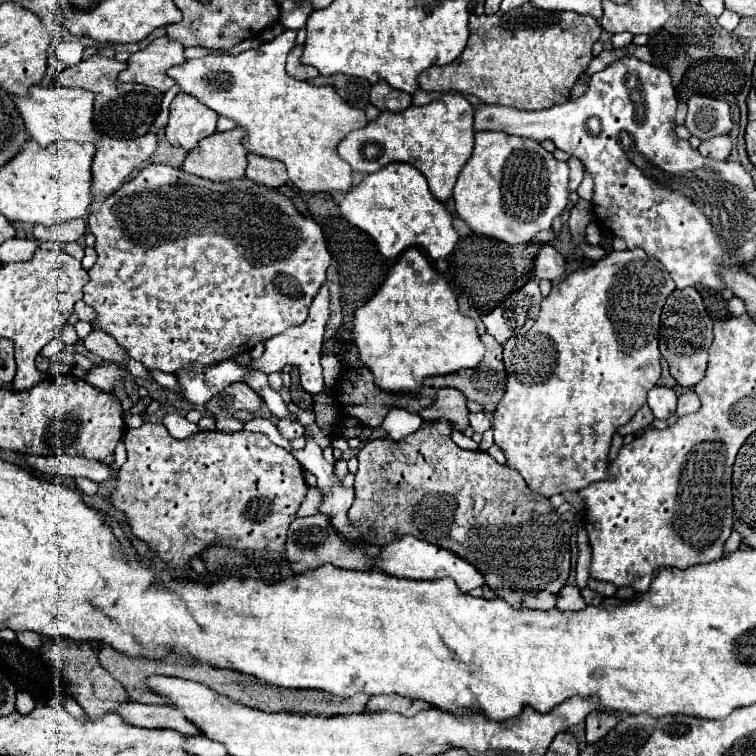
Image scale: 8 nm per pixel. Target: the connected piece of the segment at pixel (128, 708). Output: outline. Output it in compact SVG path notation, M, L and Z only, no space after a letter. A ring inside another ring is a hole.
M128 701L118 709L118 715L126 719L126 723L132 723L136 727L148 727L148 729L176 729L184 735L200 735L190 721L184 719L184 715L168 705L142 705Z

